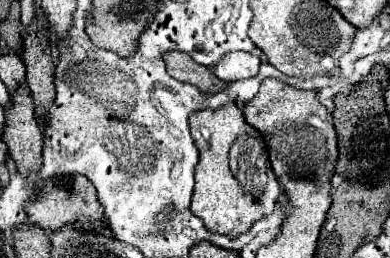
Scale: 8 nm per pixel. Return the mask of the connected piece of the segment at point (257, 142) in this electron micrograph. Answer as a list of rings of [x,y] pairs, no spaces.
[[[228,102],[214,112],[194,112],[190,116],[190,132],[200,150],[190,210],[204,222],[206,230],[234,238],[270,216],[276,208],[280,186],[268,162],[264,138],[244,120],[240,108]]]

